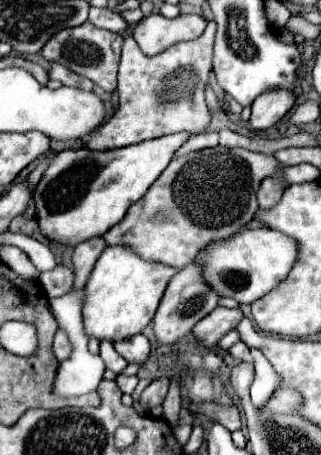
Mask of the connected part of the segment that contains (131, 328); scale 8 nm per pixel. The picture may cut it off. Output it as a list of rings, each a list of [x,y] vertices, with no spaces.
[[[112,245],[104,249],[86,283],[86,301],[82,311],[86,335],[118,341],[140,333],[152,321],[164,289],[176,273],[178,269],[164,263],[146,261],[126,245]]]

